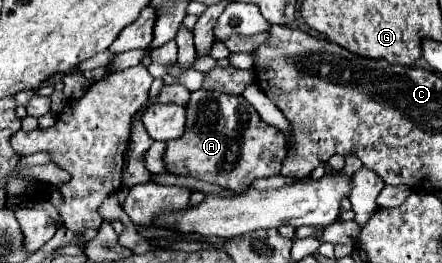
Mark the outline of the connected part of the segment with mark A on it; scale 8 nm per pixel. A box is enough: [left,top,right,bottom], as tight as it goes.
[165,90,287,192]

